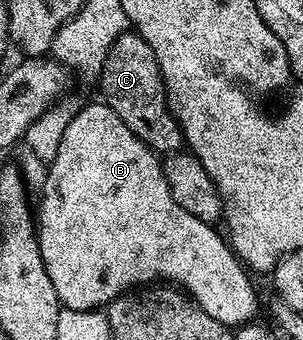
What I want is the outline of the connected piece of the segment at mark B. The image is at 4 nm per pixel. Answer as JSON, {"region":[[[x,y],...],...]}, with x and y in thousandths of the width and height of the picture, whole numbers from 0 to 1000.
{"region":[[[290,306],[241,335],[178,476],[155,485],[142,553],[132,624],[125,612],[132,744],[208,903],[274,918],[330,912],[452,841],[551,829],[617,859],[723,953],[822,950],[805,924],[851,853],[818,829],[822,803],[762,718],[713,685],[703,662],[640,641],[574,594],[574,571],[548,547],[531,462],[472,424],[353,306]]]}

